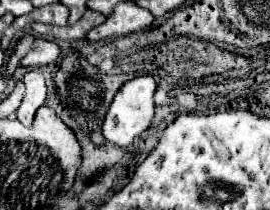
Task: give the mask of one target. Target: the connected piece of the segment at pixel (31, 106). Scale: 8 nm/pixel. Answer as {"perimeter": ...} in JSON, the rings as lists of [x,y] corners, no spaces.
{"perimeter":[[[31,68],[25,72],[23,76],[23,84],[25,84],[25,96],[21,100],[21,106],[17,108],[17,120],[23,126],[31,126],[33,124],[33,114],[37,112],[39,106],[45,104],[45,96],[47,96],[47,86],[45,86],[45,78],[37,68]]]}

